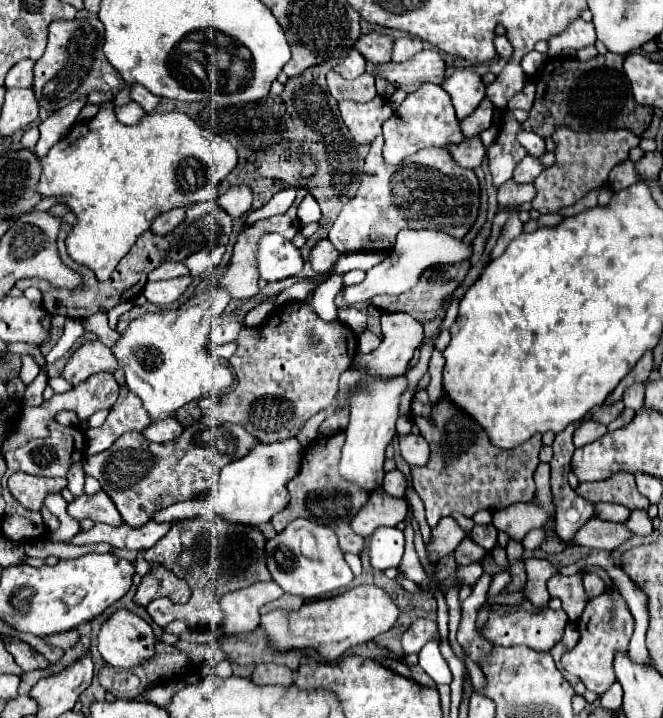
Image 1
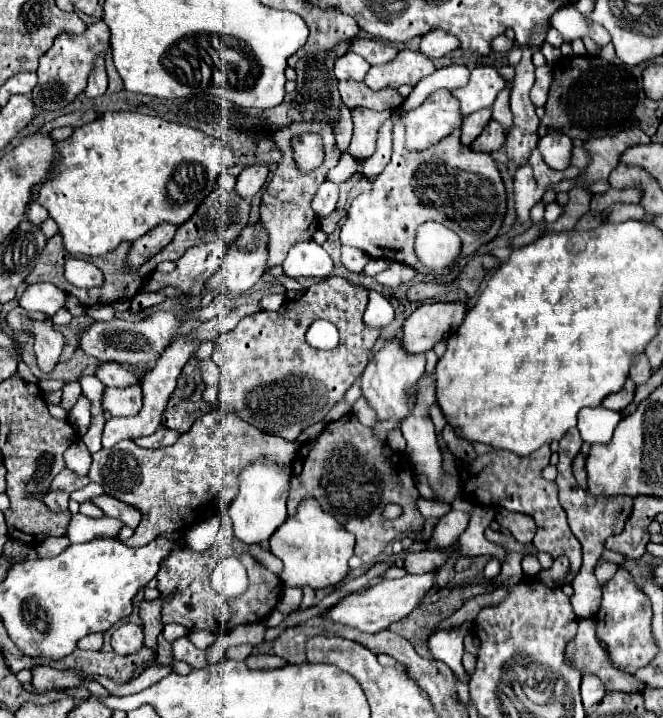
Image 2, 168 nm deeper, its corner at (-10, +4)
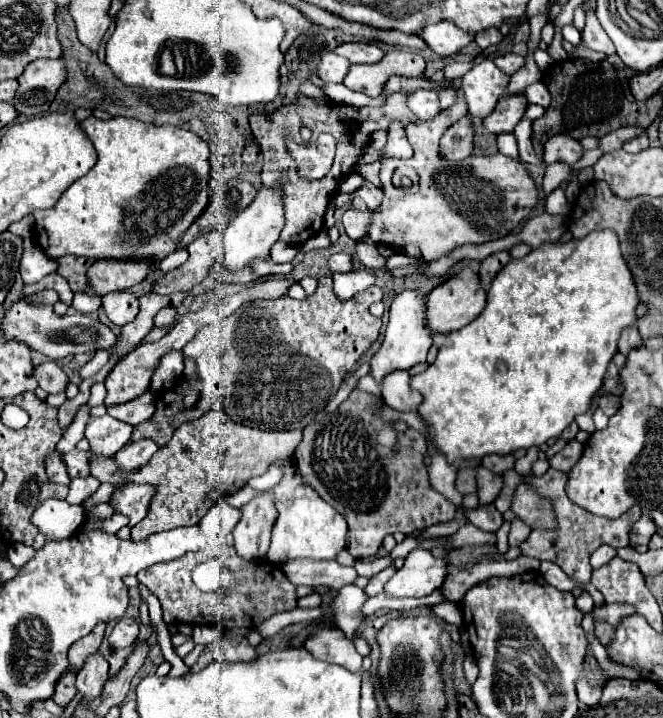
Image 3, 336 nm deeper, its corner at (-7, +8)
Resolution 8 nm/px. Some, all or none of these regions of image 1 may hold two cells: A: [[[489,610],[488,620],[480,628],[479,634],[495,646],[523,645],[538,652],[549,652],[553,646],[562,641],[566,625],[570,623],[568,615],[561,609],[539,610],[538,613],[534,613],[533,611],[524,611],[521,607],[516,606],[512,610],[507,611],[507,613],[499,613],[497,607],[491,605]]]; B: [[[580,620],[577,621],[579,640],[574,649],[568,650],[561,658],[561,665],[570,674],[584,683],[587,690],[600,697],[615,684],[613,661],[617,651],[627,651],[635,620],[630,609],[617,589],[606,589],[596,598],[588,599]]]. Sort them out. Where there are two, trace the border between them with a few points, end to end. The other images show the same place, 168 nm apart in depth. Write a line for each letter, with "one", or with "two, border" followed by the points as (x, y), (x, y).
A: one
B: one

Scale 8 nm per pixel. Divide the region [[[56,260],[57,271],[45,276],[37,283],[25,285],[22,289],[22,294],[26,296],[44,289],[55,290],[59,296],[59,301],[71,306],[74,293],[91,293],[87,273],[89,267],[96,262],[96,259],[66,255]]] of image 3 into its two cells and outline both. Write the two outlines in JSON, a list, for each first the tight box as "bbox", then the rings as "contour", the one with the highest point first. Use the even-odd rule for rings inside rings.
[{"bbox":[56,255,96,293],"contour":[[[66,255],[56,259],[56,273],[66,278],[66,281],[74,293],[91,293],[90,284],[87,279],[89,267],[96,262],[95,258],[85,256]]]},{"bbox":[22,272,74,306],"contour":[[[56,272],[45,276],[45,278],[42,278],[37,283],[25,285],[22,289],[22,294],[25,296],[32,295],[36,293],[36,291],[44,289],[55,290],[60,302],[64,302],[64,304],[68,304],[69,306],[72,305],[74,292],[71,291],[71,287],[69,287],[66,278],[63,278],[63,276],[60,276],[60,274]]]}]

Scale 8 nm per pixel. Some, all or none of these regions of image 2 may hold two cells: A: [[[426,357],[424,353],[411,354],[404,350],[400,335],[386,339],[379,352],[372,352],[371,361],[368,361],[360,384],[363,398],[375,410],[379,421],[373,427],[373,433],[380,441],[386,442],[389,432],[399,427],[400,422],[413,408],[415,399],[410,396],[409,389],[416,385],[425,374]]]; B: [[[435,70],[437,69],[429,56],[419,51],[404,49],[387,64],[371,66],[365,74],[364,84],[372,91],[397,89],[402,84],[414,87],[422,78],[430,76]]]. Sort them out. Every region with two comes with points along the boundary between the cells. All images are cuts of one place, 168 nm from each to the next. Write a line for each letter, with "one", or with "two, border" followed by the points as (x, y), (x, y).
A: one
B: one

